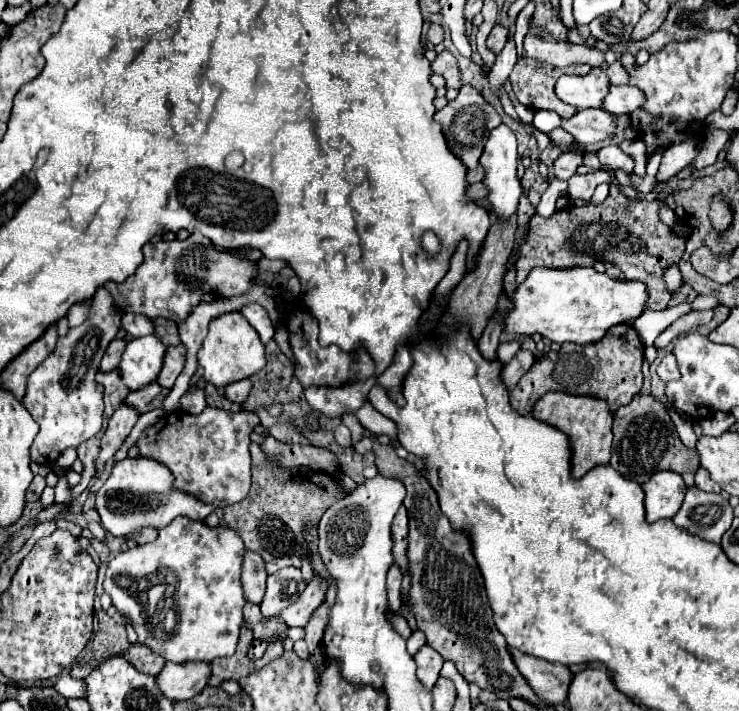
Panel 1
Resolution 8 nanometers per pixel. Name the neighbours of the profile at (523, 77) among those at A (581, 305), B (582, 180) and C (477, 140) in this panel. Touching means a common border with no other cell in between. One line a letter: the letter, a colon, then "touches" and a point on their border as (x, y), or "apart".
A: apart
B: apart
C: apart

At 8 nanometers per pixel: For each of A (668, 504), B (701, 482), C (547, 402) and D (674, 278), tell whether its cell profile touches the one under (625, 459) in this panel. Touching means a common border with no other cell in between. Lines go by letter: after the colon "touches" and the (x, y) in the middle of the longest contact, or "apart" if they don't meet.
A: touches (667, 470)
B: touches (694, 475)
C: touches (612, 437)
D: apart

